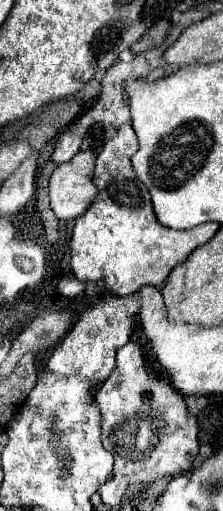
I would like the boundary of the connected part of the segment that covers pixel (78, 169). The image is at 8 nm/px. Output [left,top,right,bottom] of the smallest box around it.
[50,151,98,219]

